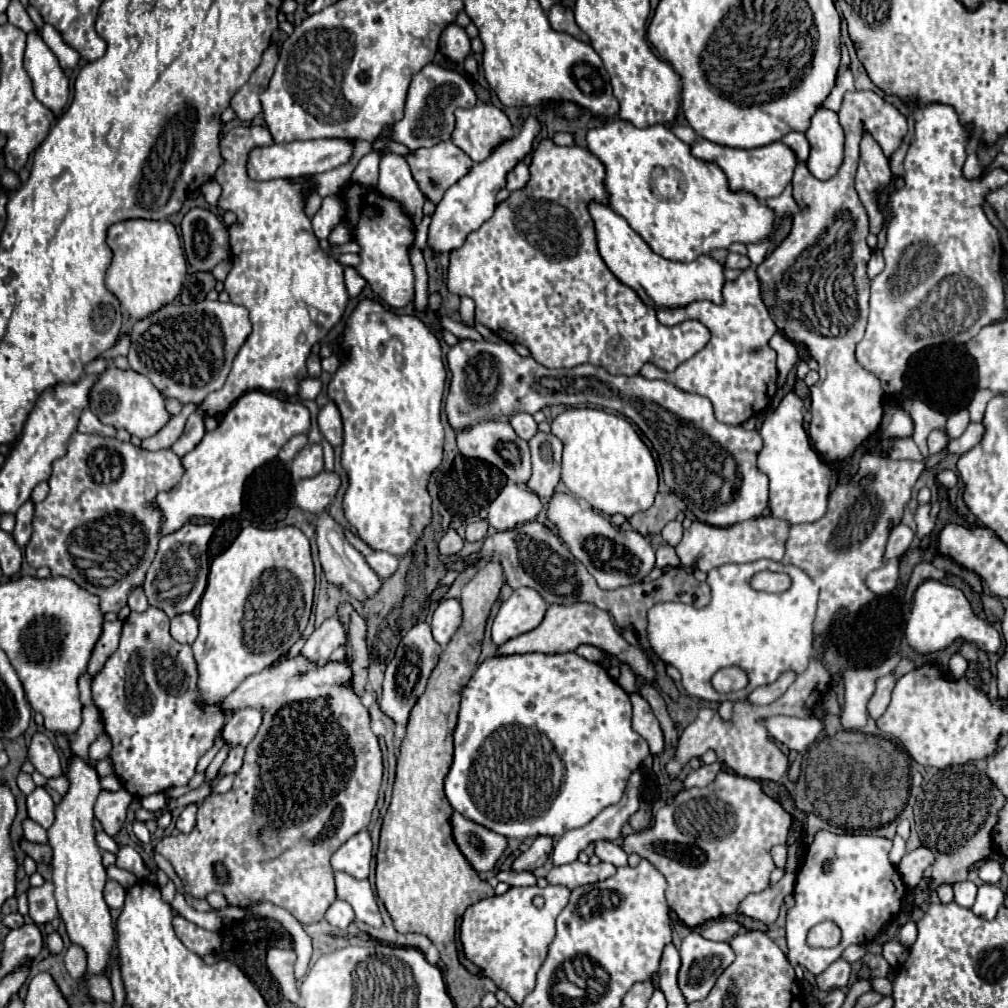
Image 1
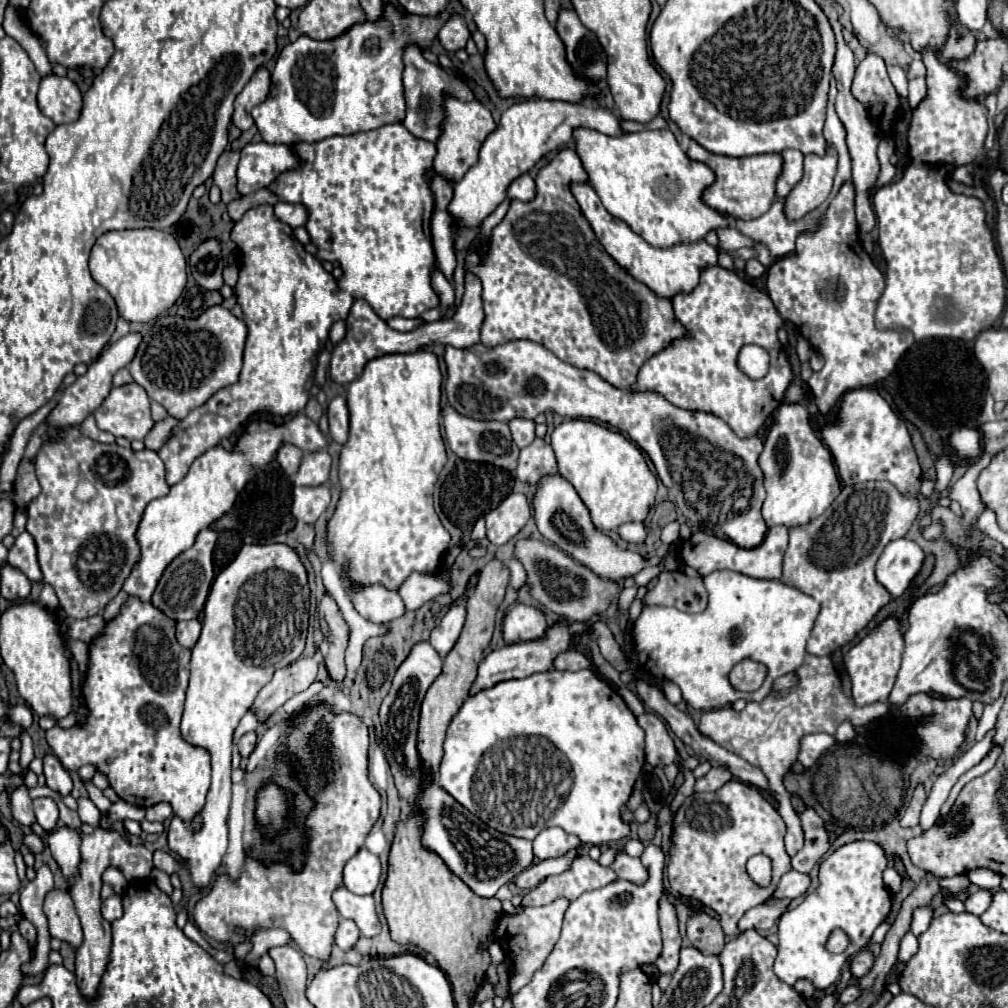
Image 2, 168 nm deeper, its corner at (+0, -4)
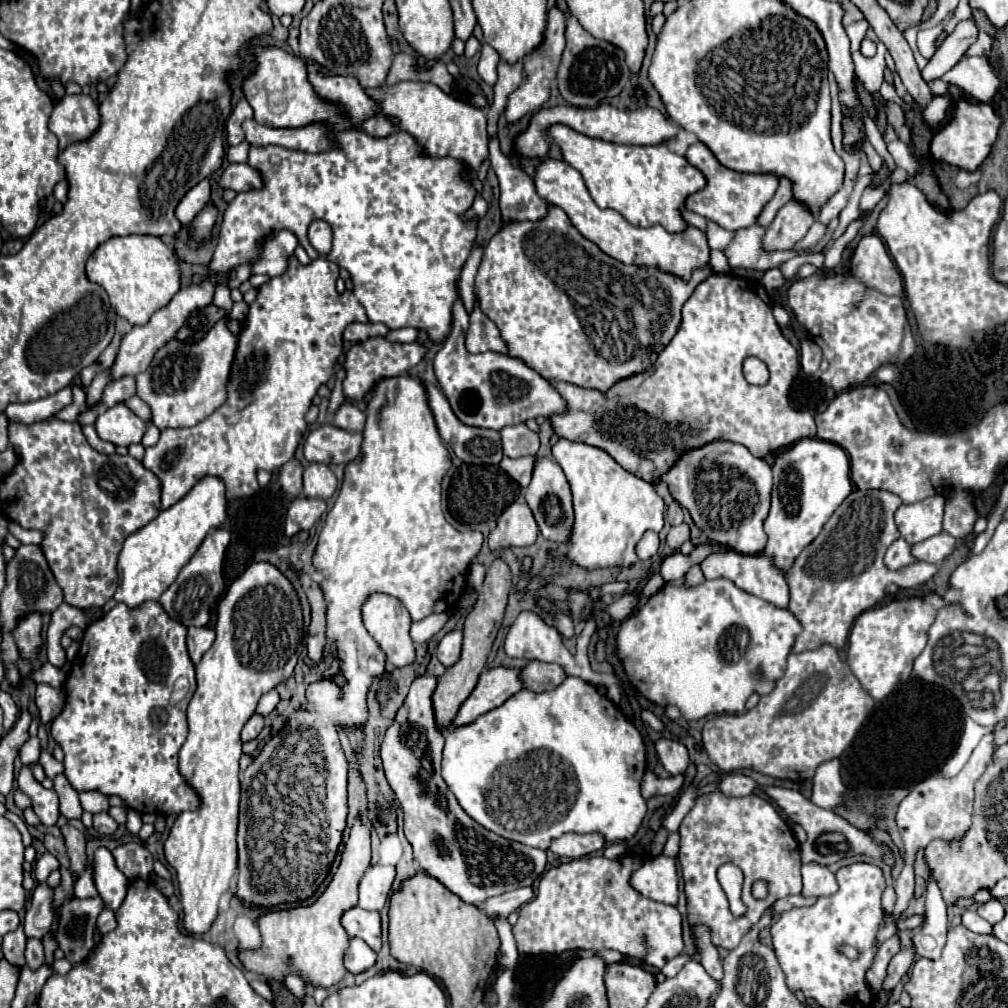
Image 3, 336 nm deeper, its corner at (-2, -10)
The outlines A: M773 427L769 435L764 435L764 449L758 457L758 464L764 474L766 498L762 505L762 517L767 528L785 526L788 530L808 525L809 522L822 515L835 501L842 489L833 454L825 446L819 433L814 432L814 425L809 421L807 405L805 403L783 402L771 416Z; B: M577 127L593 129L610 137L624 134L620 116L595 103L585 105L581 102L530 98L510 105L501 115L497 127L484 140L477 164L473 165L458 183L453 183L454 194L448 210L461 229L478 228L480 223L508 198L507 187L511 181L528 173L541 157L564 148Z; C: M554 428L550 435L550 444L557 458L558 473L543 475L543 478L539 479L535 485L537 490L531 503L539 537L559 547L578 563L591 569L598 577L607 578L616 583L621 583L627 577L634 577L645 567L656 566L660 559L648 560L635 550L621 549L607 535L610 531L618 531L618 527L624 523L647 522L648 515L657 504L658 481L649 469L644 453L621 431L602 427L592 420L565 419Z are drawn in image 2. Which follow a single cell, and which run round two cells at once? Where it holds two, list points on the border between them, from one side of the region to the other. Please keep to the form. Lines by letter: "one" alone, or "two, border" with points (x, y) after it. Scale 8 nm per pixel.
A: one
B: one
C: two, border (558, 473), (574, 488), (588, 510), (588, 515), (593, 525), (606, 534)

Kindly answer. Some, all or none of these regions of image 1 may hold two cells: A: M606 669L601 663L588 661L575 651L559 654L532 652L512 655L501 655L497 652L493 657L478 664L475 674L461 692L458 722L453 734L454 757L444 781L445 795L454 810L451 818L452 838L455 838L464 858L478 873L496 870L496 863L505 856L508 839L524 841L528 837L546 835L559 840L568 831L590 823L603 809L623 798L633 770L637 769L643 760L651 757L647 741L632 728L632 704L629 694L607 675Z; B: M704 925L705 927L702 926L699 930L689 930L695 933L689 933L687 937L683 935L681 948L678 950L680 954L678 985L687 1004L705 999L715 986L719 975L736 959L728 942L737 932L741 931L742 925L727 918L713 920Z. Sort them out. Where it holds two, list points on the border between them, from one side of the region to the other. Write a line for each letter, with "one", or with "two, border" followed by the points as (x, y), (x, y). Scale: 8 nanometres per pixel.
A: two, border (454, 812), (457, 811), (466, 818), (508, 838)
B: two, border (699, 930), (699, 933), (705, 938), (727, 942)

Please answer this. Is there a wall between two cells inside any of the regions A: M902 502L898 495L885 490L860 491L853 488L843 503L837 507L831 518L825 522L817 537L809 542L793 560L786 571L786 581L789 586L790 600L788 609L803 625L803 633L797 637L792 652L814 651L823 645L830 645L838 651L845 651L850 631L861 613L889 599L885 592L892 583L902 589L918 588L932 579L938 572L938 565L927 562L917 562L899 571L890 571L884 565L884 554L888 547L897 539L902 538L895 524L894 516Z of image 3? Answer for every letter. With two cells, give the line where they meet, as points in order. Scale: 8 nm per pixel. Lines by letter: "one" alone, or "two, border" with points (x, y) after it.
A: one

